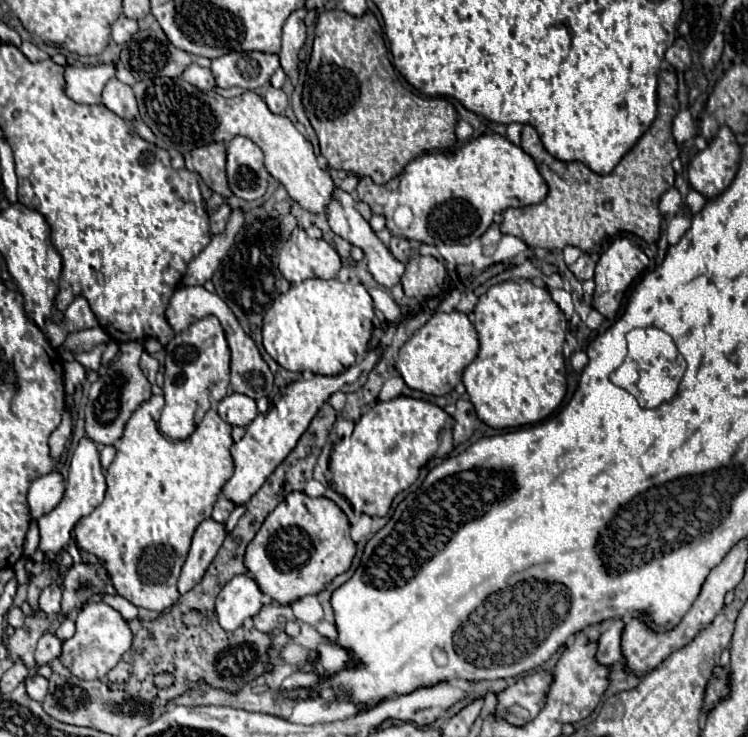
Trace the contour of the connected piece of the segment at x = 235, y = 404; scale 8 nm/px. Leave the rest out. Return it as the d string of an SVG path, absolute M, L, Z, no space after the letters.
M230 393L220 401L218 415L232 427L248 427L258 415L258 411L254 399L242 393Z

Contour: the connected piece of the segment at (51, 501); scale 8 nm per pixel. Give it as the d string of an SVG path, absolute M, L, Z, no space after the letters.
M58 471L38 477L28 489L28 507L32 521L38 521L42 515L50 513L62 499L64 479Z

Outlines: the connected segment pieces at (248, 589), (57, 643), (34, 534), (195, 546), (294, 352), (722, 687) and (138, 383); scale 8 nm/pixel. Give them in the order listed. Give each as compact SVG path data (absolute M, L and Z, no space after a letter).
M238 575L228 581L216 597L216 615L224 631L234 631L246 617L254 617L262 607L262 591L256 581Z
M50 633L42 635L42 639L38 641L38 647L36 647L36 665L30 671L30 677L38 675L36 669L40 669L42 665L54 661L60 655L60 651L62 651L62 641L56 635L50 635Z
M32 523L30 529L28 529L28 535L26 535L26 543L24 543L24 555L30 557L34 551L38 549L38 525Z
M206 519L198 525L198 529L192 537L190 553L186 557L186 563L184 563L180 579L178 579L180 595L188 593L194 585L198 585L202 581L202 577L204 577L208 565L212 563L212 559L216 557L224 537L226 537L226 531L224 531L222 523L214 523L212 519Z
M306 279L294 283L286 293L274 299L264 315L262 345L266 353L288 371L338 375L366 357L374 331L372 319L372 297L362 283Z
M714 667L712 677L710 677L708 685L706 685L702 715L708 715L718 703L722 703L728 697L730 697L730 669Z
M138 341L120 343L120 353L122 353L120 359L114 365L110 365L96 383L92 383L90 395L88 395L88 405L86 405L86 437L92 439L94 443L114 445L122 437L124 427L126 427L130 415L136 411L136 407L152 397L150 383L138 367L138 359L140 359L142 351L144 351L144 347Z

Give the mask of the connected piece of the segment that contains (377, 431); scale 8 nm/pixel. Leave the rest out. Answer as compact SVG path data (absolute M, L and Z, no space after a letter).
M396 397L392 401L376 401L366 409L354 427L348 443L336 443L330 455L330 471L334 489L344 495L352 507L362 509L370 517L384 517L390 511L394 497L406 491L420 475L420 469L436 457L446 457L452 451L452 425L454 419L440 407L412 397Z

